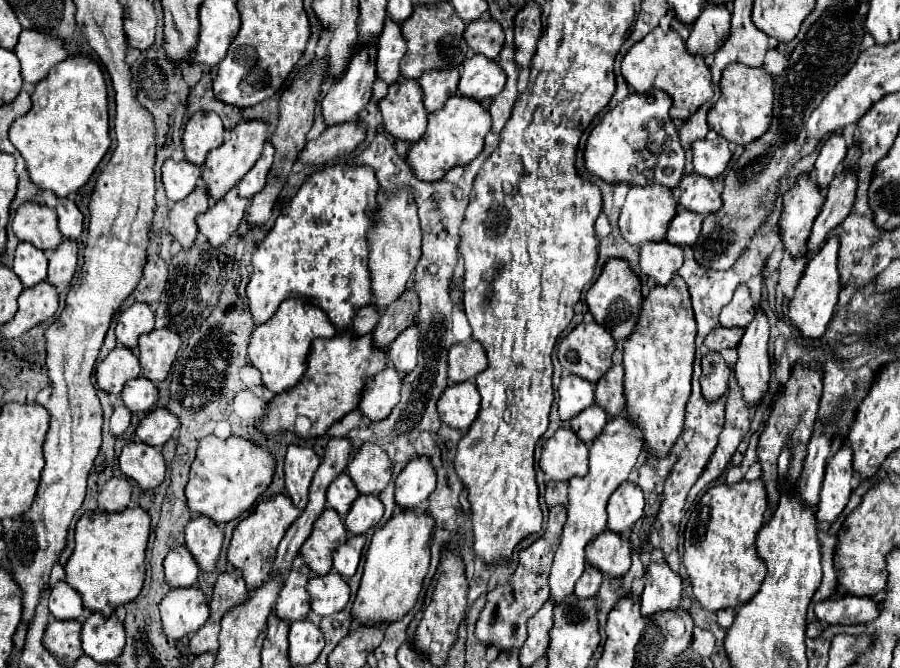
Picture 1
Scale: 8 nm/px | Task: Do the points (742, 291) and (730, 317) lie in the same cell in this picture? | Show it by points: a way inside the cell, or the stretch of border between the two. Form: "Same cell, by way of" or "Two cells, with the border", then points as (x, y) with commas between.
Same cell, by way of (735, 304)

